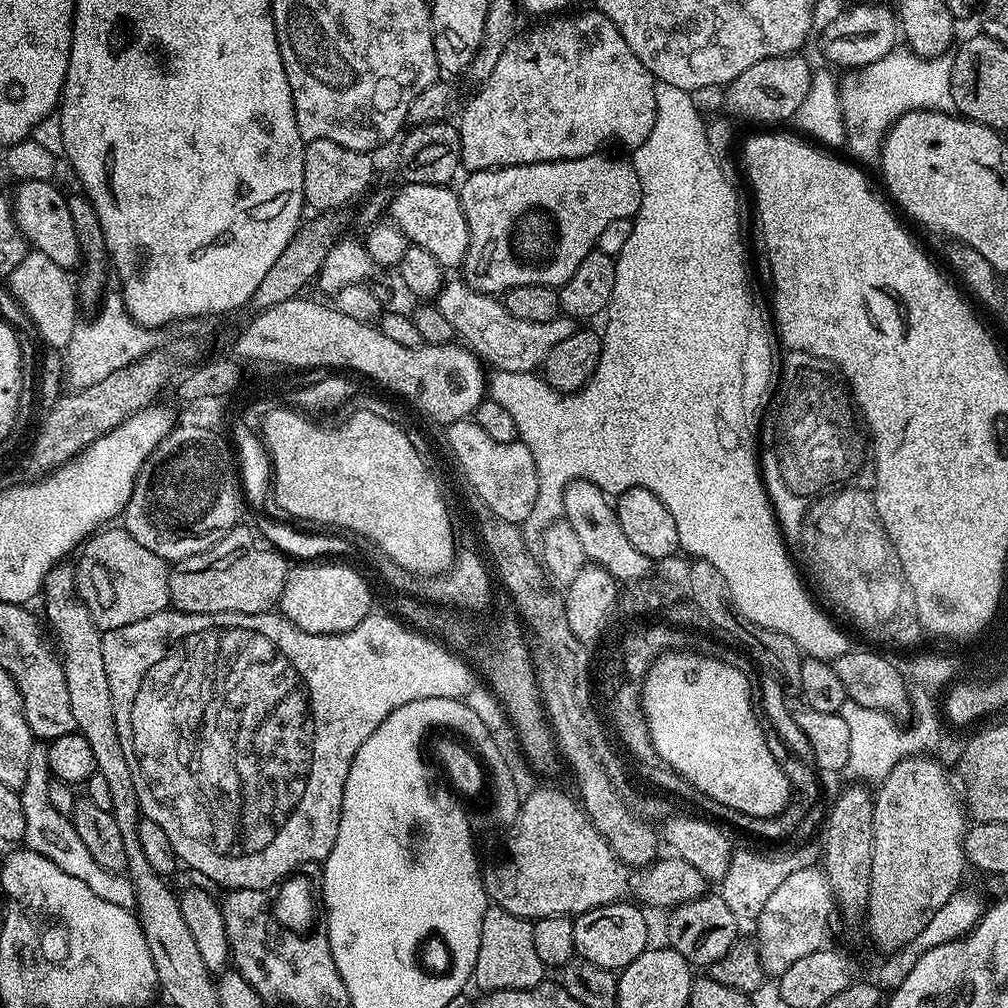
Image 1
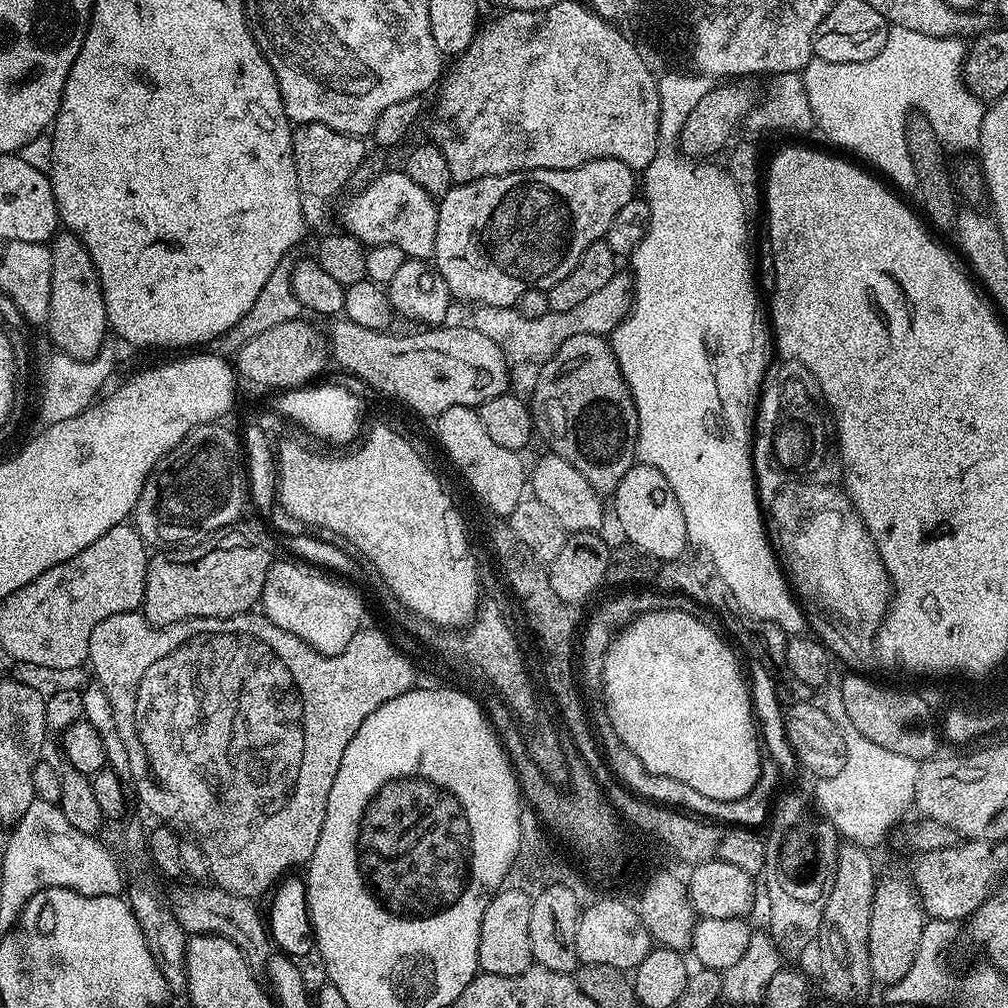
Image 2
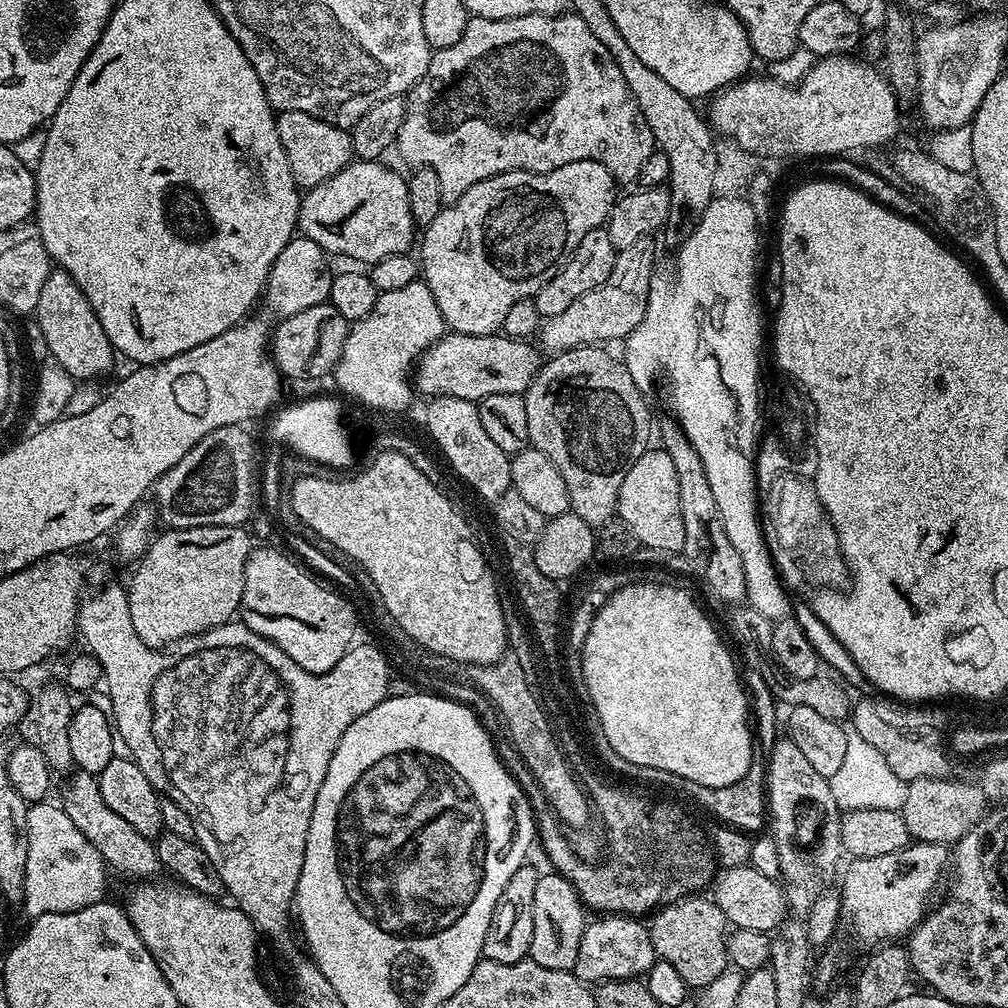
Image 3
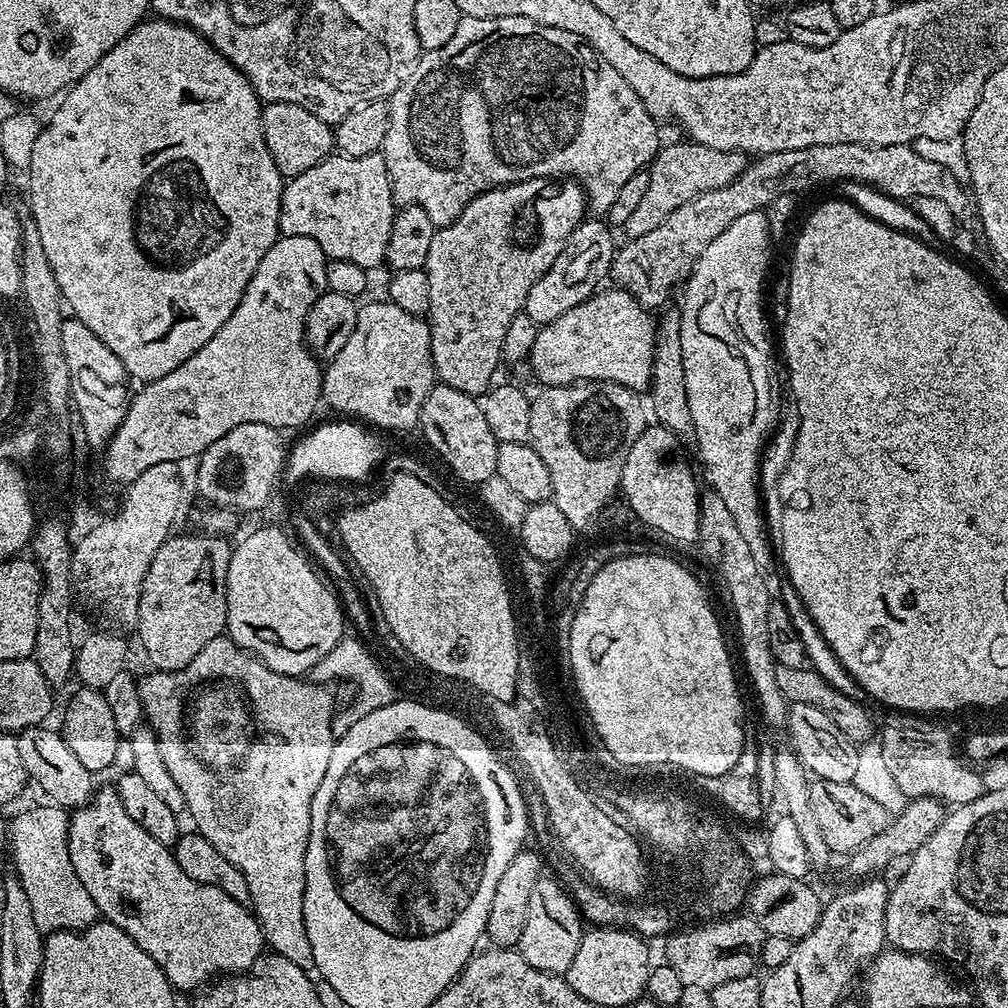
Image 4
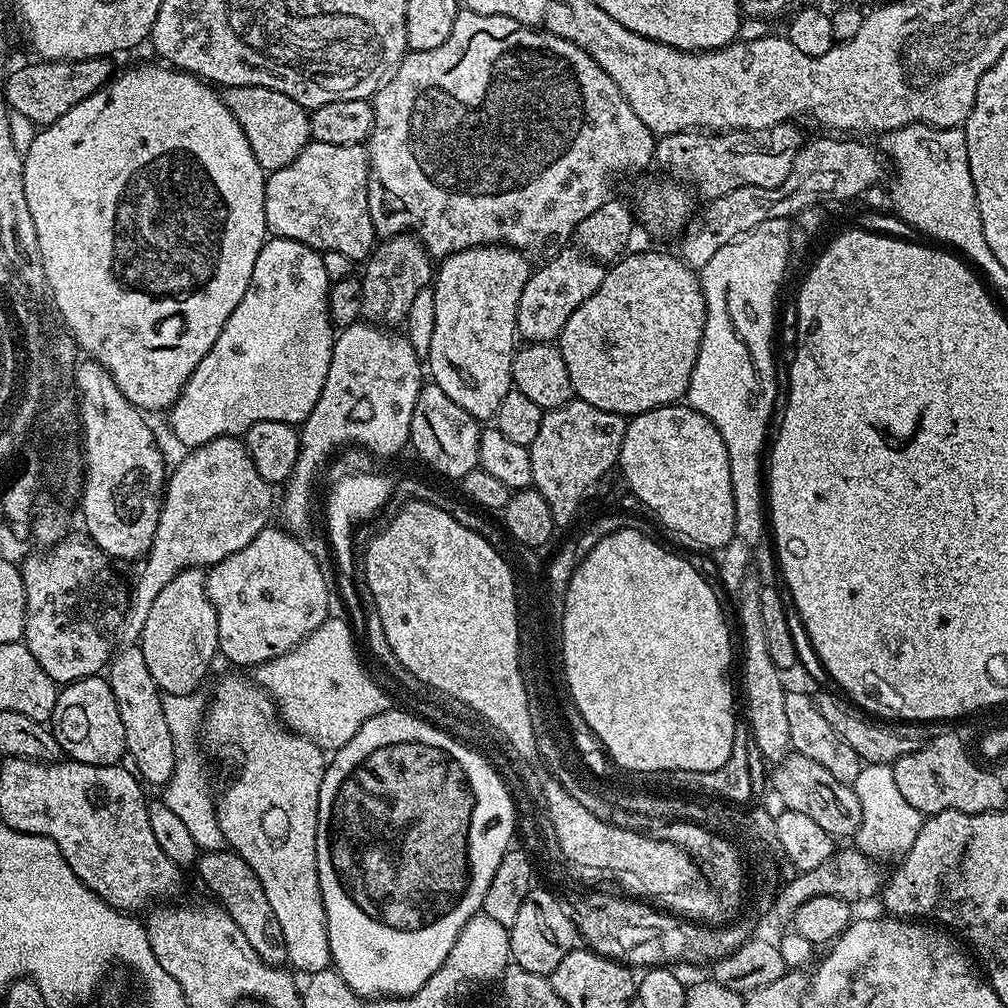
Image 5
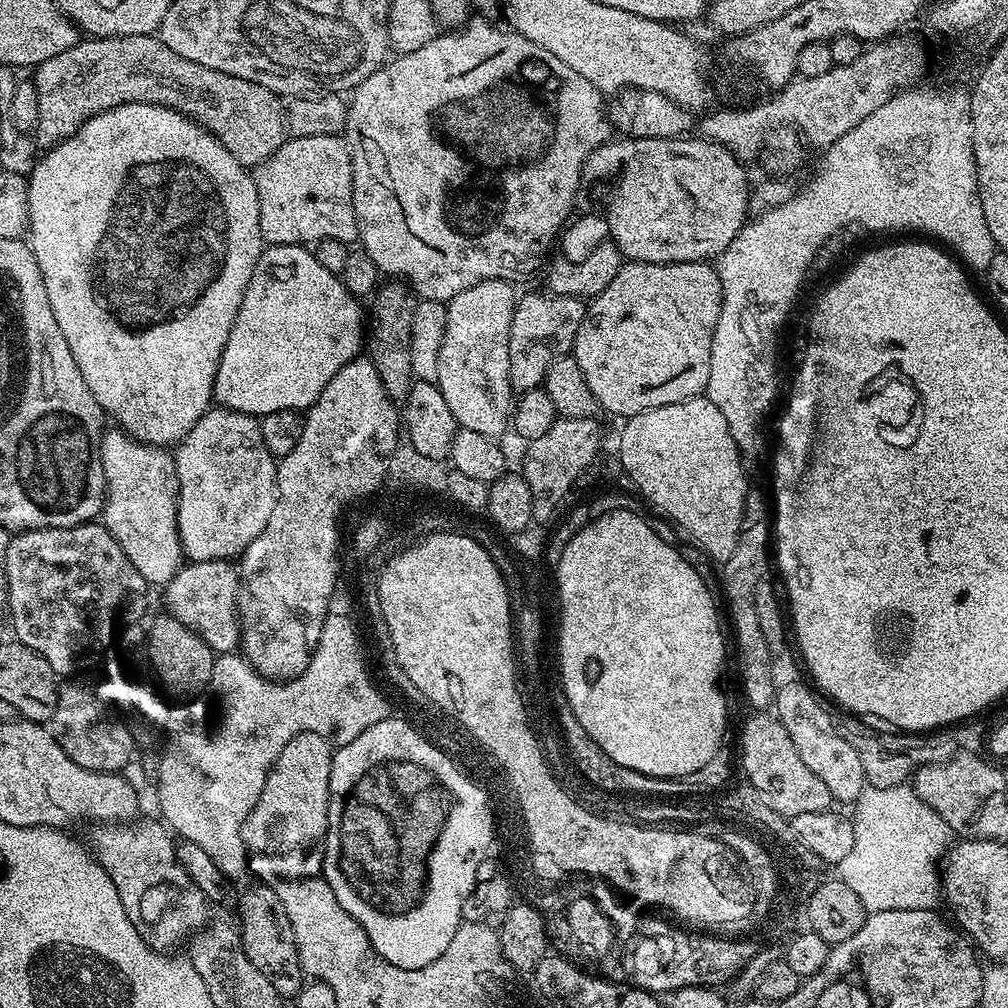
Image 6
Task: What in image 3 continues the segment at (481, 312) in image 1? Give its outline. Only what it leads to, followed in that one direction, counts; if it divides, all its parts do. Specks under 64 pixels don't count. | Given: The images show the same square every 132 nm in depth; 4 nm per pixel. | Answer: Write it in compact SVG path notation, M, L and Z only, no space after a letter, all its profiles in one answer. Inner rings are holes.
M651 239L639 240L634 242L634 246L619 249L616 253L614 270L610 270L610 278L606 278L606 282L602 282L602 286L598 286L593 292L582 294L582 298L578 298L569 308L562 310L562 314L547 317L541 323L538 333L539 347L545 353L548 351L548 354L555 354L557 352L568 352L572 348L581 346L600 346L605 343L603 340L617 340L617 342L627 340L630 333L640 325L646 314L648 289L652 287L654 279L652 267L656 264L656 252L652 249L652 243Z

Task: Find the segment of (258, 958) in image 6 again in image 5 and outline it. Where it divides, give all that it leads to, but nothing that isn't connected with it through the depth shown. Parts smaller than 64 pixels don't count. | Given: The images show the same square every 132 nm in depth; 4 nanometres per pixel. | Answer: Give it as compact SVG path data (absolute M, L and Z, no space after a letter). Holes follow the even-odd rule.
M231 850L205 852L197 859L195 871L200 871L200 880L217 896L219 907L224 908L230 918L246 934L247 941L254 948L258 958L268 964L277 966L287 961L286 942L282 938L282 926L278 926L278 918L274 918L274 909L266 899L266 890L262 890L262 882L258 882L258 874L250 870L248 863L239 854Z

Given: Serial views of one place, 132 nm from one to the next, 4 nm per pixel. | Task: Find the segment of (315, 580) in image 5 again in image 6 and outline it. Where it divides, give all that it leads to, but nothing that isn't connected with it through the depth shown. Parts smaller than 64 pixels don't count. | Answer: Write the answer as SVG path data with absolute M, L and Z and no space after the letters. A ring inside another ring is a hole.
M193 560L176 571L170 583L163 585L167 613L178 618L210 645L213 653L232 654L239 643L239 617L236 597L239 577L235 567L226 560Z

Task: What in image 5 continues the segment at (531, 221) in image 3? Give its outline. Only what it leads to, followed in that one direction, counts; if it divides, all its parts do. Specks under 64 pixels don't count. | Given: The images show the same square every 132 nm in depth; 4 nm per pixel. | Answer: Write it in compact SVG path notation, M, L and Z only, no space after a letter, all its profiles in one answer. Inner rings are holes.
M507 246L463 248L439 261L431 285L434 294L434 335L430 337L430 350L426 357L427 375L428 372L432 375L429 376L431 383L437 384L446 398L454 398L462 410L480 422L488 422L495 417L502 398L506 398L513 387L512 353L518 342L516 315L522 290L530 275L528 260L525 253Z

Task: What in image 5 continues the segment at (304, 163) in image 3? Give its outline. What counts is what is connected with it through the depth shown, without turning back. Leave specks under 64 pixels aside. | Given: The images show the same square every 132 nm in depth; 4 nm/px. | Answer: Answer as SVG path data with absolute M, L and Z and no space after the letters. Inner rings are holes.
M238 86L227 89L222 99L228 105L230 114L234 114L242 126L246 142L250 142L250 150L264 167L265 173L276 172L294 162L294 158L298 158L300 151L309 144L312 134L308 121L310 112L294 102L294 98L262 86Z

